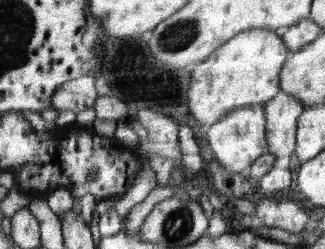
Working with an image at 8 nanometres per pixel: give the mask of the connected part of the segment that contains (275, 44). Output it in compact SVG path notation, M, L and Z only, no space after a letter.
M250 29L234 35L192 68L187 93L190 114L201 127L207 128L238 108L270 101L279 92L279 72L288 54L279 31Z

